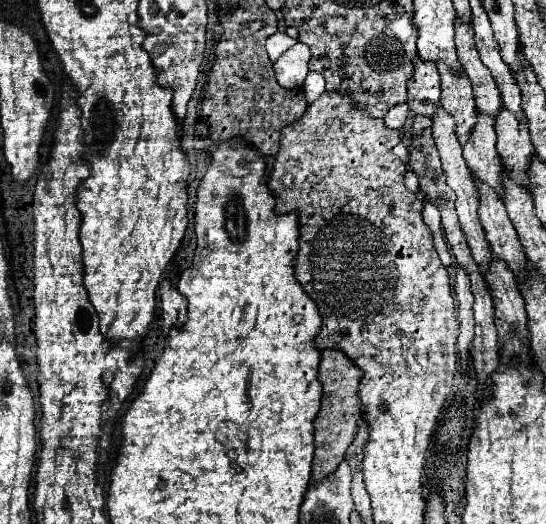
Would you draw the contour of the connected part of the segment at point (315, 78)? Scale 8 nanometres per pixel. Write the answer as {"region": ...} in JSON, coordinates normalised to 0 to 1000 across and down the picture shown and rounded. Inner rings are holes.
{"region":[[[566,137],[562,141],[562,153],[555,160],[555,176],[559,176],[559,187],[562,195],[577,195],[592,176],[595,176],[595,153],[588,149],[588,141],[581,137]]]}

